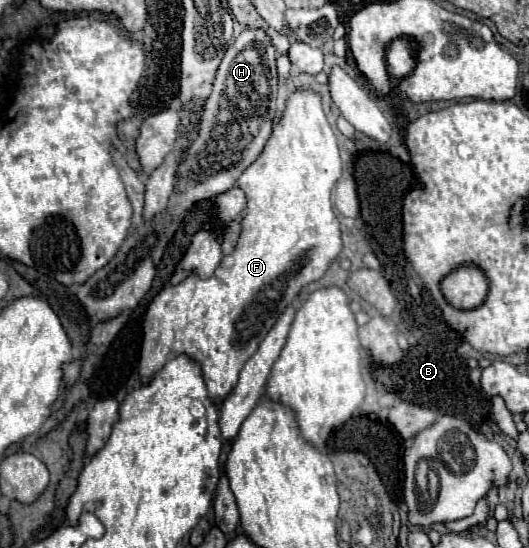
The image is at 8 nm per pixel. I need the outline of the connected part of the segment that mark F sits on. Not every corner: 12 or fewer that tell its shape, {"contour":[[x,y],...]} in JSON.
{"contour":[[294,90],[234,252],[148,304],[144,384],[176,354],[220,402],[342,252],[342,160]]}

